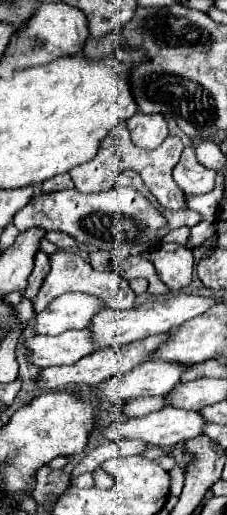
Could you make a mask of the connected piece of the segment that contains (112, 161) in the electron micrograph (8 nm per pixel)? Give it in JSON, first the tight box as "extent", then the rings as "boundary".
{"extent":[69,122,185,210],"boundary":[[[119,122],[115,128],[111,128],[107,138],[99,142],[97,156],[91,162],[85,162],[85,164],[79,164],[79,166],[71,168],[69,176],[73,178],[75,188],[79,188],[81,192],[101,192],[101,190],[109,190],[113,186],[113,180],[117,178],[119,172],[135,170],[135,172],[141,174],[145,186],[159,200],[161,206],[165,206],[167,210],[183,210],[185,208],[183,190],[175,184],[172,176],[173,168],[179,162],[181,150],[183,150],[183,144],[177,136],[167,136],[167,140],[157,150],[137,148],[129,138],[127,124]]]}

